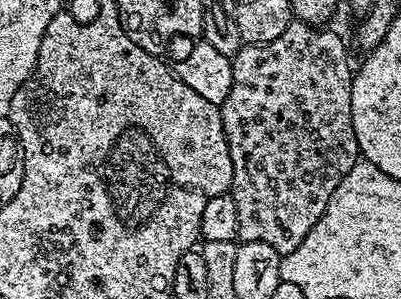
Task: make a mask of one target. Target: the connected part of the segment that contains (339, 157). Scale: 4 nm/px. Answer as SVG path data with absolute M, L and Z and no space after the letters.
M297 20L290 22L288 28L276 40L264 42L260 46L243 45L242 49L234 55L232 68L232 88L227 98L220 105L222 111L222 123L228 140L228 148L232 156L232 184L230 190L236 200L236 212L240 216L239 239L242 242L263 242L272 244L280 255L292 252L300 248L304 236L312 232L316 220L324 216L324 208L328 208L328 200L332 200L332 192L340 184L344 176L352 168L352 164L360 161L358 145L356 144L356 132L352 128L352 65L350 66L350 54L342 43L342 38L331 28L319 28L309 26L307 22Z

